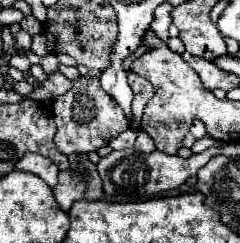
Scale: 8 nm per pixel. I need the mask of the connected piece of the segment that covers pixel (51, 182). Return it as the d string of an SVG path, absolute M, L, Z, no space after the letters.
M26 154L26 156L22 156L16 162L16 170L22 170L22 172L30 172L30 174L40 176L50 188L56 186L58 168L56 168L56 164L50 158L42 156L42 154Z

